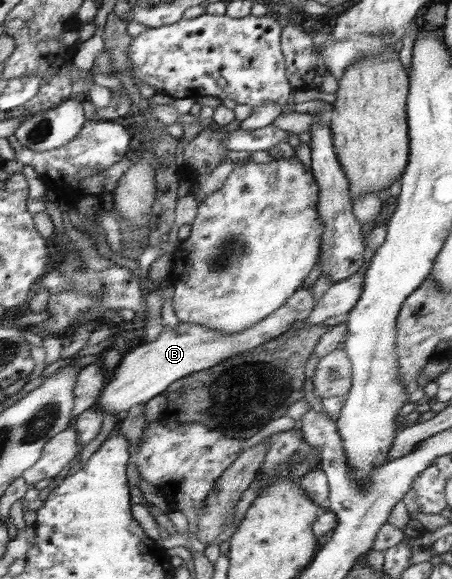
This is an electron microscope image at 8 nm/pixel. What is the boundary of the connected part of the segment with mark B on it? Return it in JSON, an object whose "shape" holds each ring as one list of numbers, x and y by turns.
{"shape":[[305,286,291,297,282,309,278,309,258,325,237,334,227,335,199,324,180,323,175,328,165,327,156,340,149,343,139,342,122,356,117,368,107,375,107,382,96,403,97,407,103,411,103,416,112,414,121,418,132,406,145,404,154,396,162,394,169,384,205,368,211,368,233,354,241,354,245,350,257,348,263,342,267,343,286,332,289,333,293,322,305,322,310,317,315,302,312,286]]}

